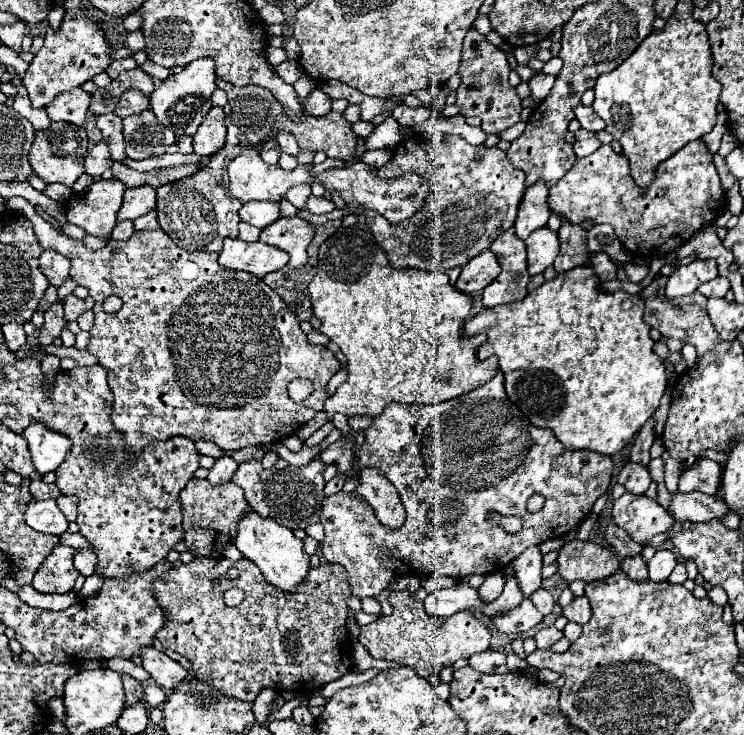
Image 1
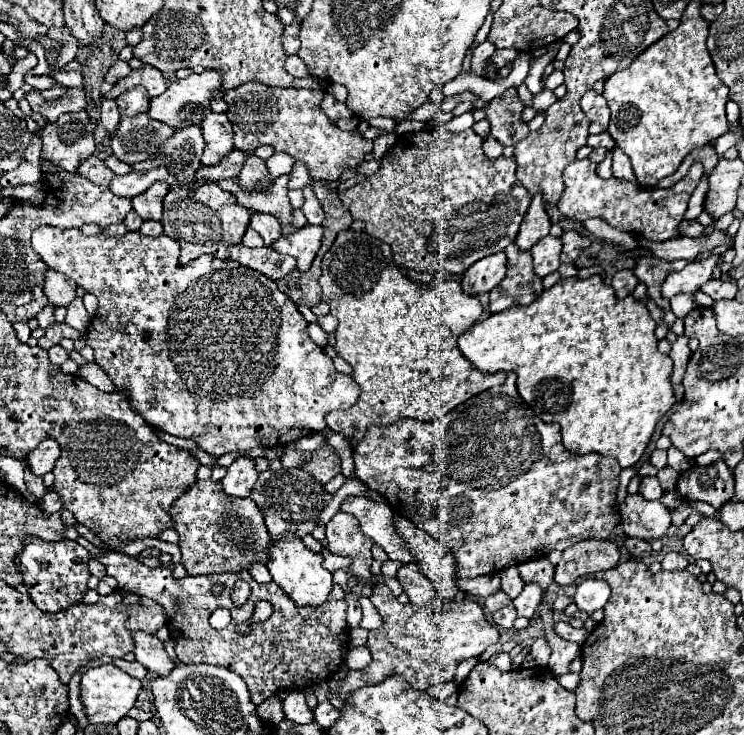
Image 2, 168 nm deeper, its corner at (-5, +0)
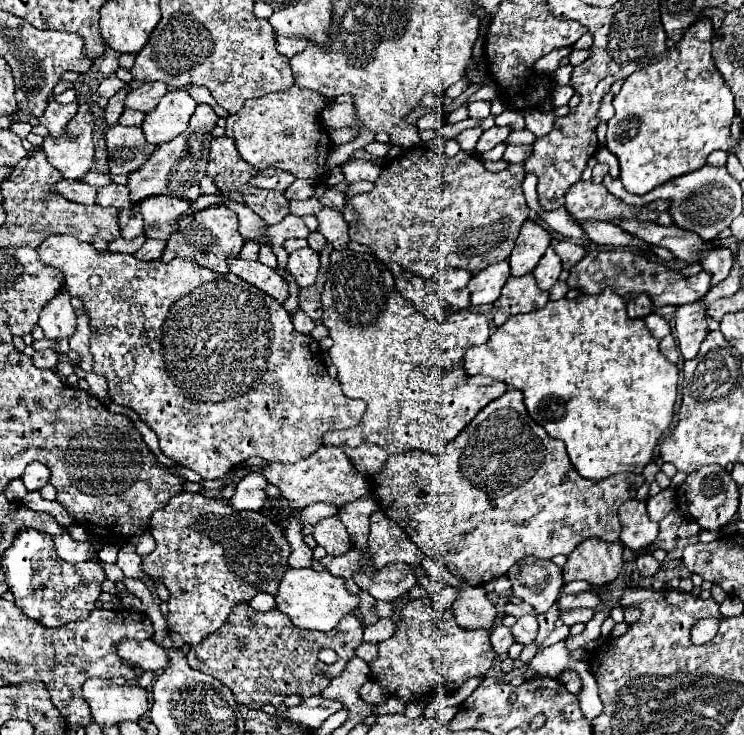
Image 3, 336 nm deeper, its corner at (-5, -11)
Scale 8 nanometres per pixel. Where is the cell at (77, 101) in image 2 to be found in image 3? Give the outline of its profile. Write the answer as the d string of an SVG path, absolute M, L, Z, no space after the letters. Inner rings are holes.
M51 98L45 114L39 118L39 124L45 126L53 138L57 138L61 136L61 132L65 130L65 124L69 124L69 120L73 120L75 114L77 114L77 102L59 104L57 100Z

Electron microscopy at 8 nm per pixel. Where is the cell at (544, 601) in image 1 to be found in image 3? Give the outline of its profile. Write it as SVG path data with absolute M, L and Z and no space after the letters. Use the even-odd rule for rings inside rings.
M575 608L575 610L569 610L565 614L561 614L561 622L567 624L567 626L573 626L577 622L589 622L593 618L593 610L587 610L587 608Z

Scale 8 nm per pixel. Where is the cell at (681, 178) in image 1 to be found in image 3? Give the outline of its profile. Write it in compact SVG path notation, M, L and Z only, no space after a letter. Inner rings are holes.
M579 180L575 186L571 186L565 200L567 212L577 220L603 220L611 224L617 224L619 218L655 222L661 212L669 210L669 202L653 202L643 208L623 206L623 200L609 194L603 184L597 186L591 180L589 182Z

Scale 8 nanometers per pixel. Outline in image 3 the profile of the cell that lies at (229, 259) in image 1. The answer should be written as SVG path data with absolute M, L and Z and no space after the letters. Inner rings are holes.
M229 258L227 264L233 274L237 274L241 280L253 284L255 288L267 292L277 302L285 302L285 298L289 296L287 282L273 268L269 268L261 262L247 262L241 258Z

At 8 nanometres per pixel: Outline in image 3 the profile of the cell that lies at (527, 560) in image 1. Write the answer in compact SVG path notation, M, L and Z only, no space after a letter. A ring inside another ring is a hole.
M527 614L527 616L517 618L517 622L511 628L511 632L513 632L515 642L519 642L523 646L533 644L535 638L537 638L537 618L533 614Z

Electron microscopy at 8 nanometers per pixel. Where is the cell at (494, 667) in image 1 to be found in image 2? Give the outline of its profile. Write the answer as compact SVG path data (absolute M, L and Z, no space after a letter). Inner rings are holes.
M499 653L499 655L493 655L487 663L493 663L497 669L501 671L511 671L513 665L511 665L511 657L507 653Z

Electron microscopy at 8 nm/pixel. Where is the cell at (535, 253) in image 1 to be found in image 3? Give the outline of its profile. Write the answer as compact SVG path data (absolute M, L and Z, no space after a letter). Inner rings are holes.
M549 248L549 252L545 252L545 256L541 258L541 262L537 264L537 268L533 270L533 276L537 280L537 286L541 290L551 290L551 286L557 282L559 274L561 274L561 260L555 254L553 248Z

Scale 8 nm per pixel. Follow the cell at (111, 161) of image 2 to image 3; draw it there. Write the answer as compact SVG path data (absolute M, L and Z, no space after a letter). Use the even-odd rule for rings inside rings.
M87 172L83 178L79 178L81 182L89 184L89 186L95 186L95 188L101 188L105 184L111 184L111 178L109 174L99 174L99 172Z

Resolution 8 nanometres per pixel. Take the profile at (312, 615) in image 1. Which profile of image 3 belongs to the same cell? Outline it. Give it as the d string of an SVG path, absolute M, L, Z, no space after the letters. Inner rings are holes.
M239 604L233 608L221 632L215 632L203 644L189 648L187 662L193 670L205 672L229 686L237 704L259 710L269 704L275 694L297 694L301 698L319 696L329 686L331 678L343 674L347 662L355 656L355 648L361 642L363 628L355 616L345 616L333 632L309 632L295 628L289 616L277 608L269 612L255 612L247 604ZM323 648L337 652L339 658L335 664L327 666L317 658L319 650Z

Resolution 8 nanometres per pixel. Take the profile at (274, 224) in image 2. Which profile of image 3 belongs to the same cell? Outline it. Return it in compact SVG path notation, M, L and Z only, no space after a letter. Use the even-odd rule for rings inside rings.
M261 246L261 250L259 250L259 262L265 264L265 266L269 266L269 268L273 268L273 270L277 268L277 258L271 252L269 246Z

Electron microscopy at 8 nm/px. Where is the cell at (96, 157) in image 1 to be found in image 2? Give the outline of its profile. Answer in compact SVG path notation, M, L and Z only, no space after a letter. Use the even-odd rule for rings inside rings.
M95 155L87 157L87 159L79 165L77 173L79 173L81 177L85 177L85 179L97 183L97 185L109 185L109 181L115 177L115 173L113 173L107 165L103 165L103 161L97 159Z

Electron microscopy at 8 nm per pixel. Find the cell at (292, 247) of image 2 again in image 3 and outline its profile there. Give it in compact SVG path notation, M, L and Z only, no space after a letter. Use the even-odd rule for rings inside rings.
M309 246L289 254L287 272L295 278L299 288L313 286L317 272L319 272L319 254L315 250L311 250Z

